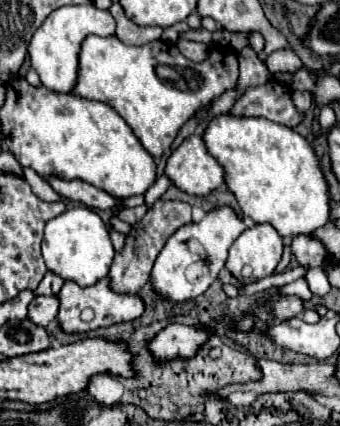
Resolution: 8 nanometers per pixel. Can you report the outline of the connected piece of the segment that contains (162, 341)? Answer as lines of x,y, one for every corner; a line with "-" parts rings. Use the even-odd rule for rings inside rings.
169,324
149,342
149,350
157,360
169,360
173,356
189,358
205,340
207,334
203,330
183,324

